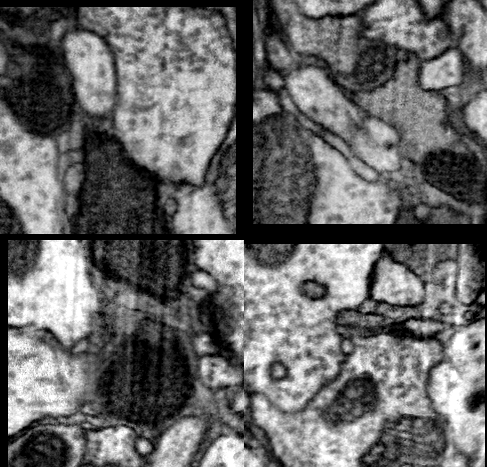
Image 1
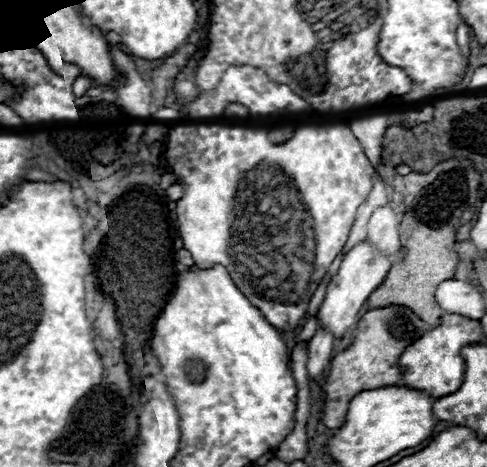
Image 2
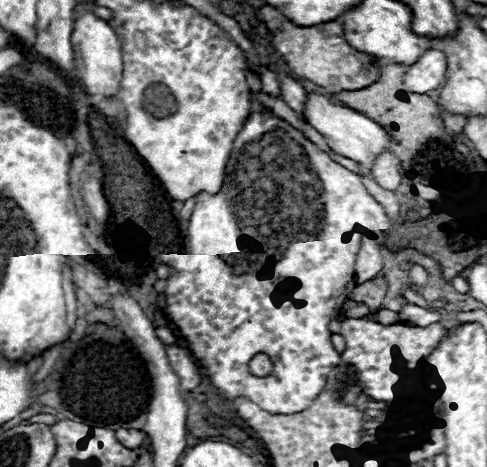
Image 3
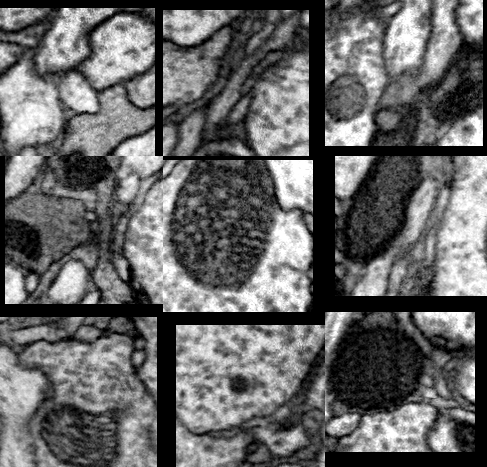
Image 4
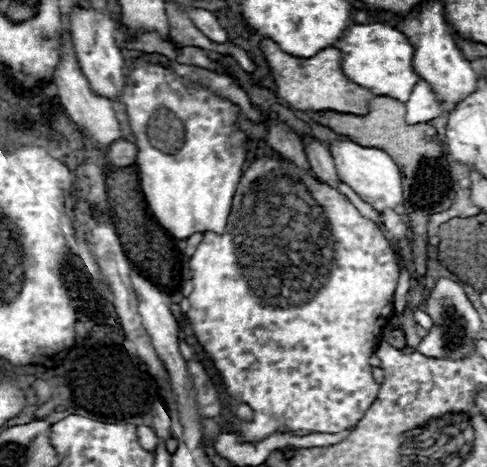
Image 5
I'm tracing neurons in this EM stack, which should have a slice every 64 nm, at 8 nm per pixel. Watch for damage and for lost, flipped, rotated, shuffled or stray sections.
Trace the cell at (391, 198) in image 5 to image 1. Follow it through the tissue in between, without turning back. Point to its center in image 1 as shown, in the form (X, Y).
(318, 98)

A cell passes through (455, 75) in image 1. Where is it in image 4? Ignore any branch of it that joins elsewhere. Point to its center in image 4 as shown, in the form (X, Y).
(75, 93)

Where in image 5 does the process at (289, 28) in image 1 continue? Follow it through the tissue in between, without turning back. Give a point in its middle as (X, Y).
(316, 84)

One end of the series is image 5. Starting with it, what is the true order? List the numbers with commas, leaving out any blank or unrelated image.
5, 4, 3, 2, 1

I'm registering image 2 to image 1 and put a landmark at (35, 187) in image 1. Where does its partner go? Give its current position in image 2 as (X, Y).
(72, 337)

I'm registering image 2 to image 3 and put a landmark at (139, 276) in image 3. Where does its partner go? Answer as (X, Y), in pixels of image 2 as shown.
(145, 201)

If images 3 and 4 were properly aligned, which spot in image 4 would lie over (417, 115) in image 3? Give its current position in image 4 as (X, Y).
(83, 136)

